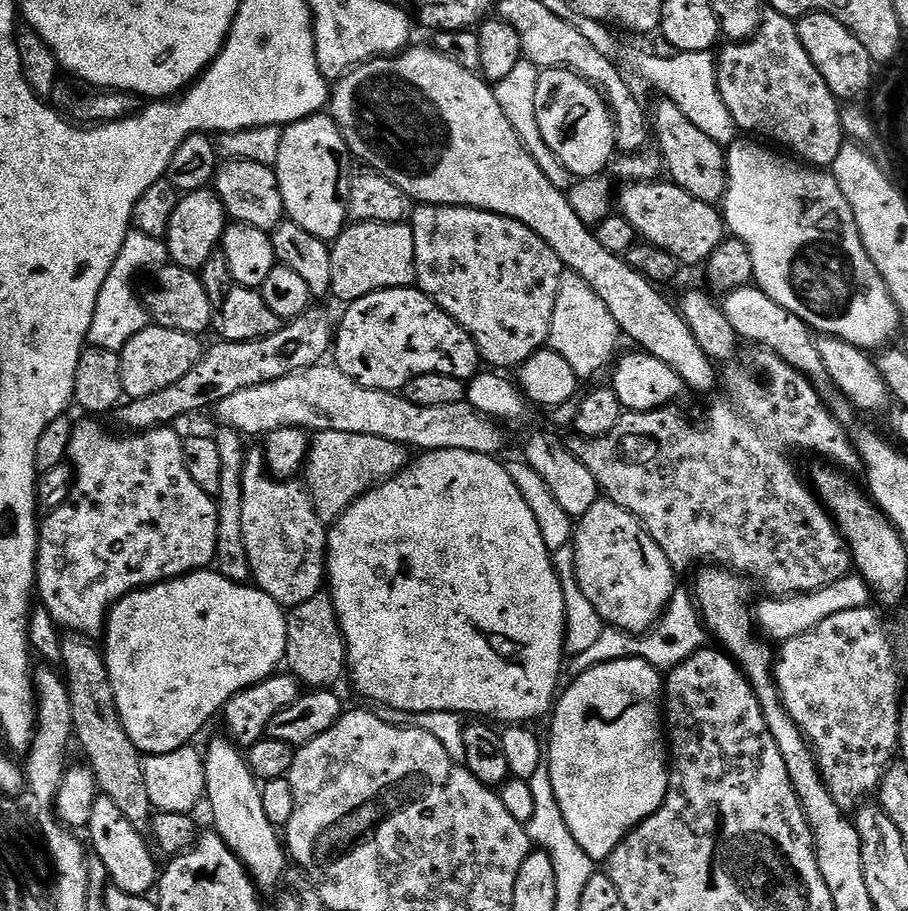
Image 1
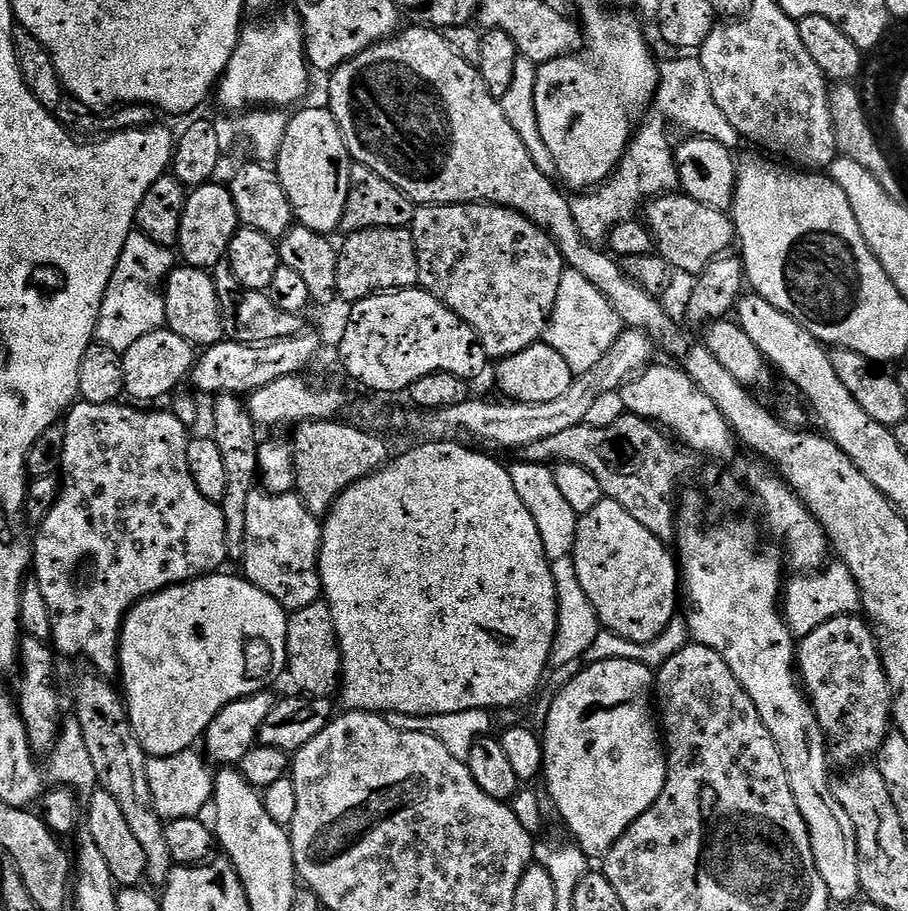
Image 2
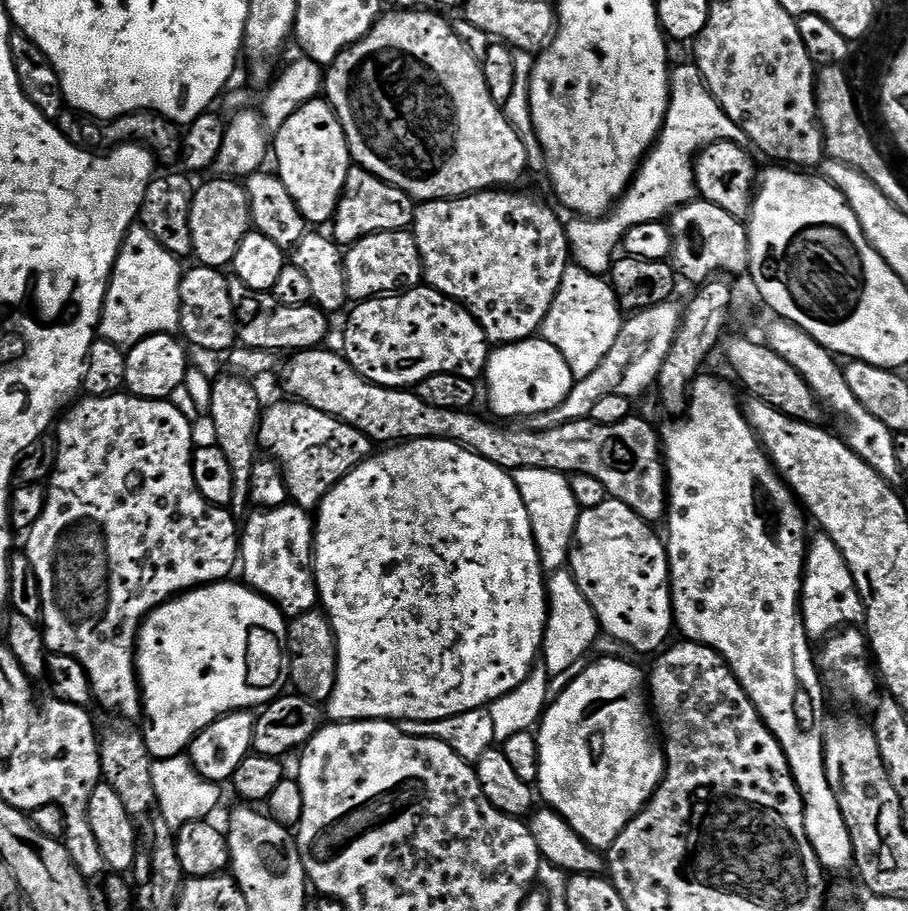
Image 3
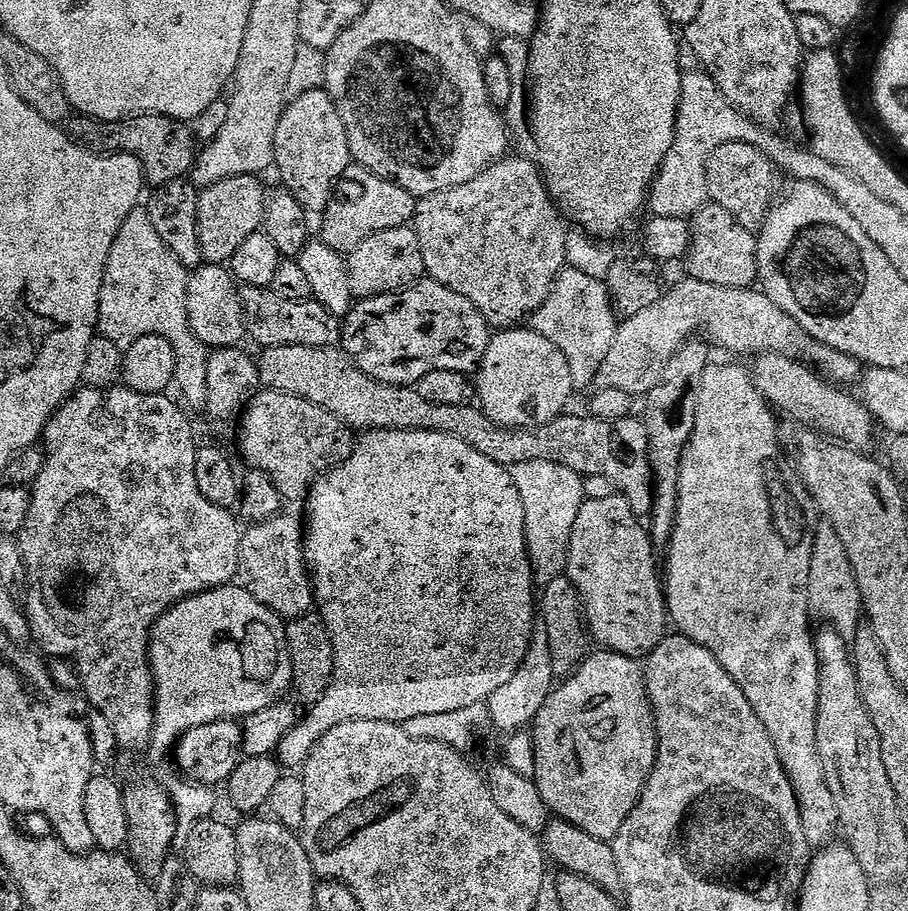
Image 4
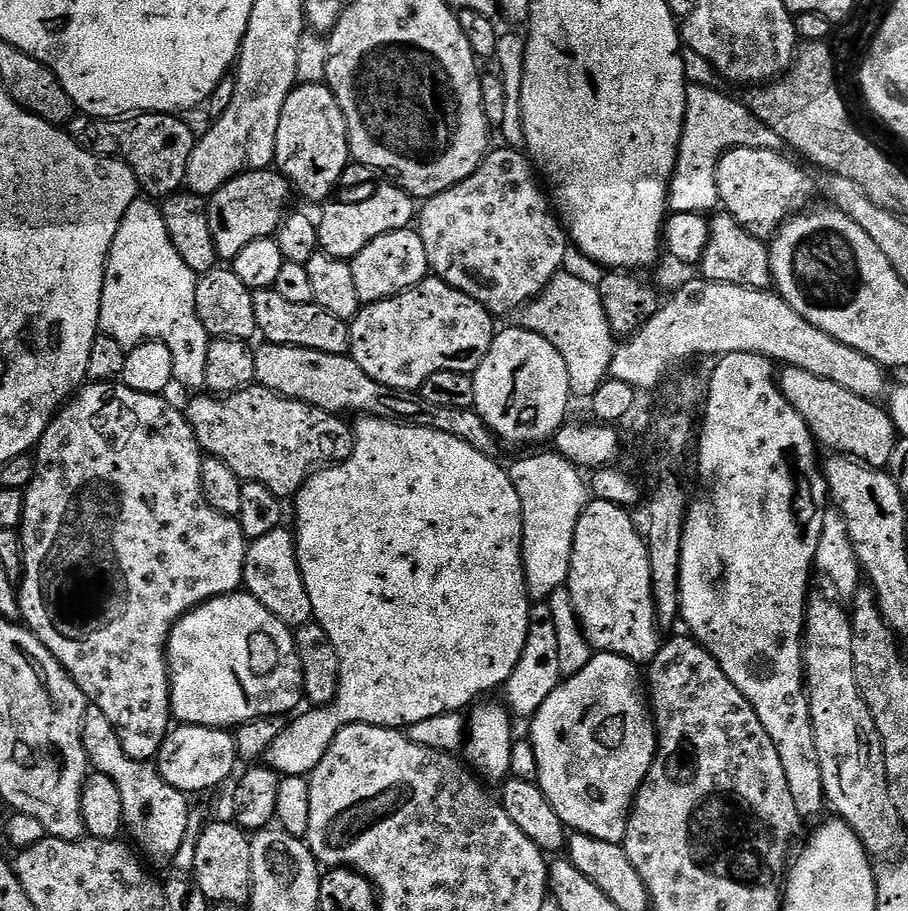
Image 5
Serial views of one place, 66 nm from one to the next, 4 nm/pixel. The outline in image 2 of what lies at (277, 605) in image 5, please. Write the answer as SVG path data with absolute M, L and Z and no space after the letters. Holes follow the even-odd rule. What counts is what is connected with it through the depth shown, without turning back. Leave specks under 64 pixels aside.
M253 490L246 501L246 522L244 532L244 572L243 579L248 580L258 590L270 594L274 602L284 607L291 614L311 603L319 601L322 596L320 586L320 534L321 521L300 501L296 492L290 494L270 494L263 490Z

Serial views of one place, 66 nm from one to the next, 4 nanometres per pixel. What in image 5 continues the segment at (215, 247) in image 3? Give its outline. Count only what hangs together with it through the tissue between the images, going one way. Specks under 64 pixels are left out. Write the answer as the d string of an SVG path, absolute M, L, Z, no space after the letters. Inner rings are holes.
M245 170L232 180L227 180L208 200L208 217L210 218L210 234L214 240L217 257L221 261L230 262L242 250L242 246L250 246L255 240L266 240L275 237L285 215L284 203L288 200L290 185L288 177L276 170Z

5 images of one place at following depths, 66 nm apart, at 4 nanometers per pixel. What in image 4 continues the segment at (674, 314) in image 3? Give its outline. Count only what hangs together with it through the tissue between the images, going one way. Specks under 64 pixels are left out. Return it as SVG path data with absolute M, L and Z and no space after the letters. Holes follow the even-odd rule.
M683 278L665 291L664 297L654 306L642 310L635 318L619 321L614 346L606 354L596 375L595 387L599 390L626 390L633 398L644 398L662 378L666 362L688 340L697 335L699 328L709 332L713 345L721 344L728 352L751 357L765 352L782 352L803 358L815 371L836 386L855 385L862 365L849 352L834 350L808 335L790 314L786 314L763 291L752 288L723 288L710 286L691 278Z

